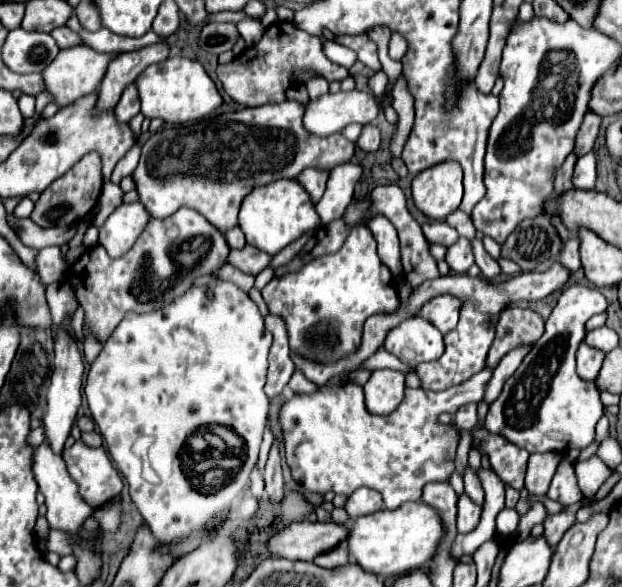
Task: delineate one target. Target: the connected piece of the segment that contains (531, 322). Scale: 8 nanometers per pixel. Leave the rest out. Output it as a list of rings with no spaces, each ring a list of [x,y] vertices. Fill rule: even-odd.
[[[508,305],[500,311],[496,323],[496,337],[486,357],[486,367],[494,369],[500,359],[518,345],[532,345],[544,333],[544,319],[532,311],[518,305]]]

